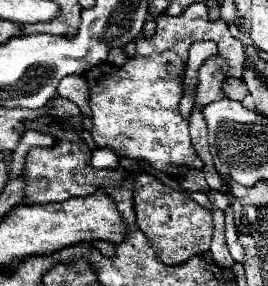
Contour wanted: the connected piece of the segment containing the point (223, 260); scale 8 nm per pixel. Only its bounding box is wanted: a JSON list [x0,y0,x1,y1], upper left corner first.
[210,205,234,269]

